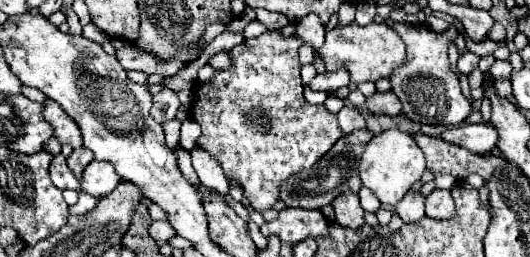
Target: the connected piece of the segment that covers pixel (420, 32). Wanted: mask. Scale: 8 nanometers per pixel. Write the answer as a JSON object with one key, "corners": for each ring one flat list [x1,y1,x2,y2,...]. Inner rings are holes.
{"corners":[[392,24,398,36,406,44,406,62,396,68,390,76,392,92,402,102,402,114,420,124,444,124,456,126,464,122,472,114,472,106,460,90,460,80,454,74,448,60,448,46,456,40,458,30,450,26,444,32,428,30,426,26,408,26,408,24]]}

